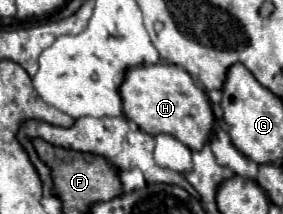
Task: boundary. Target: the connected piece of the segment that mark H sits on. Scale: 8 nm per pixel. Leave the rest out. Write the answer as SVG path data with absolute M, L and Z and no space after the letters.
M154 64L154 66L136 66L126 72L126 78L120 88L124 114L128 120L136 122L138 128L156 136L170 134L186 144L190 150L200 150L210 142L214 132L214 112L206 92L196 86L192 76L174 64Z

